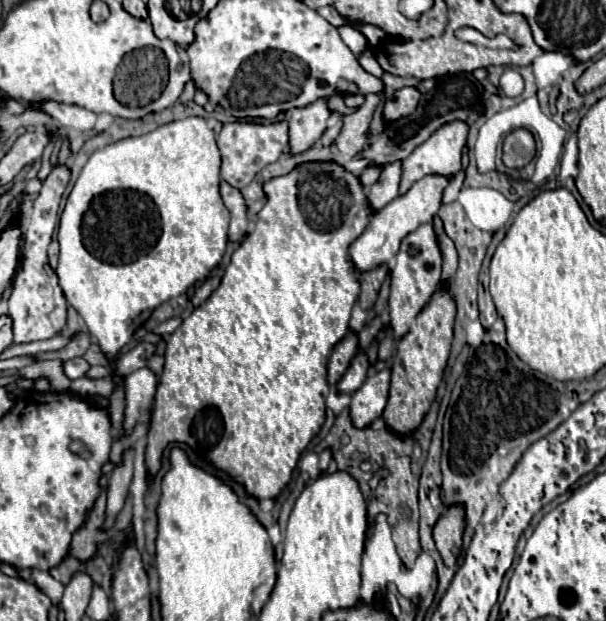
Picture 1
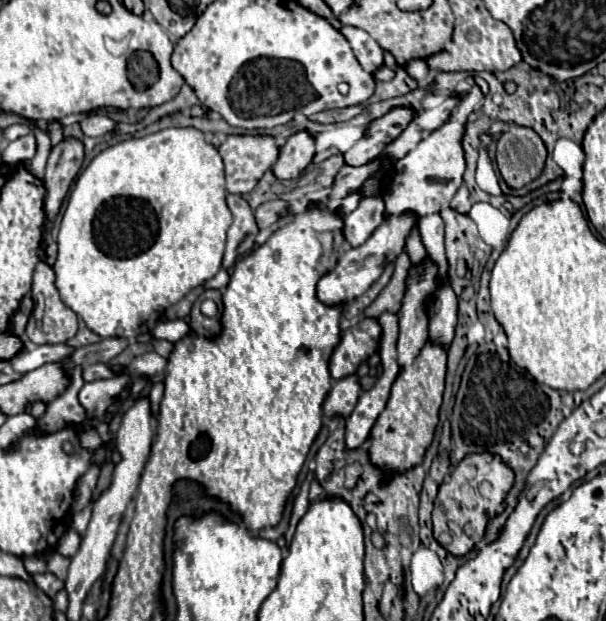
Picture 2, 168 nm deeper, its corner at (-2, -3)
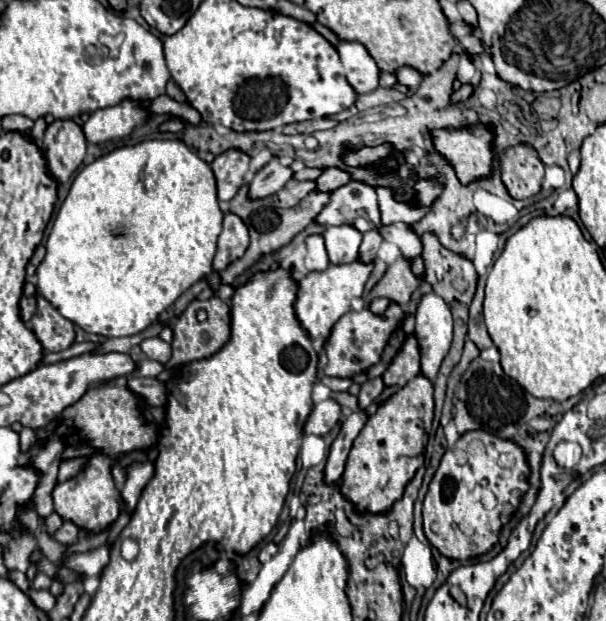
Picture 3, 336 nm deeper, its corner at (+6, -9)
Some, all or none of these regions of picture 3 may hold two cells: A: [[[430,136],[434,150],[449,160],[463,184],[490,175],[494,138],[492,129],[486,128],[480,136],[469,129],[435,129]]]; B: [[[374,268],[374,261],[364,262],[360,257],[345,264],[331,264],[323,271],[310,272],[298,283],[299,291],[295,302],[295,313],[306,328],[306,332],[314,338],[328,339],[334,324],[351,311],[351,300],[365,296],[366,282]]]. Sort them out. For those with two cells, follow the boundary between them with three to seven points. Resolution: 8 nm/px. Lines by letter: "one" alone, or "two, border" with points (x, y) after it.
A: one
B: one

